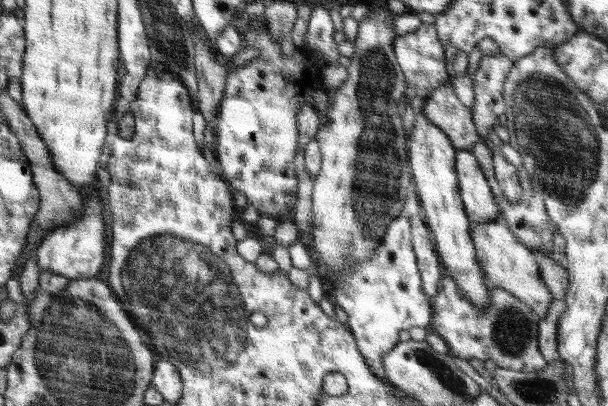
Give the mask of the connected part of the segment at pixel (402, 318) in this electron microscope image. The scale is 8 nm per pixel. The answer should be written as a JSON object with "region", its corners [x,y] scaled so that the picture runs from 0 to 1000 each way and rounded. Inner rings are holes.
{"region":[[[656,530],[640,549],[623,608],[604,643],[581,653],[577,677],[551,677],[544,690],[551,749],[571,773],[572,800],[600,897],[607,897],[610,916],[623,931],[637,931],[630,914],[630,877],[653,847],[656,815],[676,805],[706,810],[711,781],[711,751],[697,722],[678,606],[671,530]]]}

